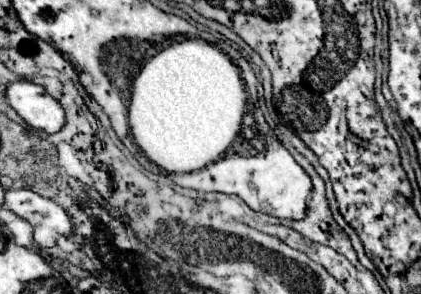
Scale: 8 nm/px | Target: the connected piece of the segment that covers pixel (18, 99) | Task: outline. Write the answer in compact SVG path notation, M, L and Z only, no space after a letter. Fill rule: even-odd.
M14 81L6 85L10 107L32 127L56 133L64 125L64 111L40 85L32 81Z

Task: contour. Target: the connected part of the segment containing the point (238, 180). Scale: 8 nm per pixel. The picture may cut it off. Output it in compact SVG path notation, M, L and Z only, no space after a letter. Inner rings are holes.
M274 133L266 135L264 145L266 149L254 157L230 155L206 165L204 169L198 169L192 173L180 173L176 175L176 185L190 187L196 191L220 191L220 193L238 195L254 211L260 211L272 217L302 219L306 213L306 197L312 189L310 177L294 161L294 157L284 149L284 145L276 139Z

